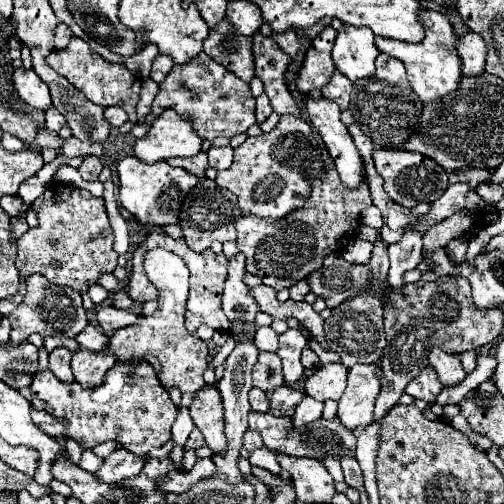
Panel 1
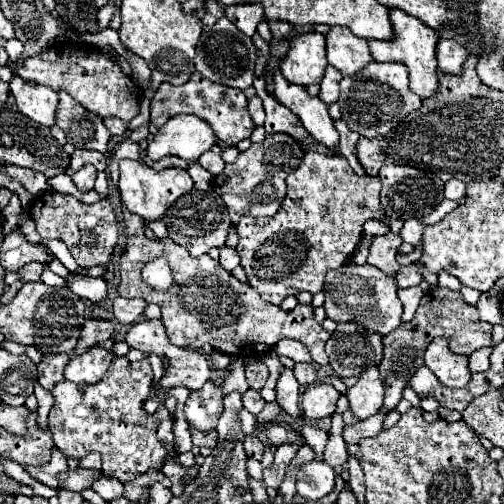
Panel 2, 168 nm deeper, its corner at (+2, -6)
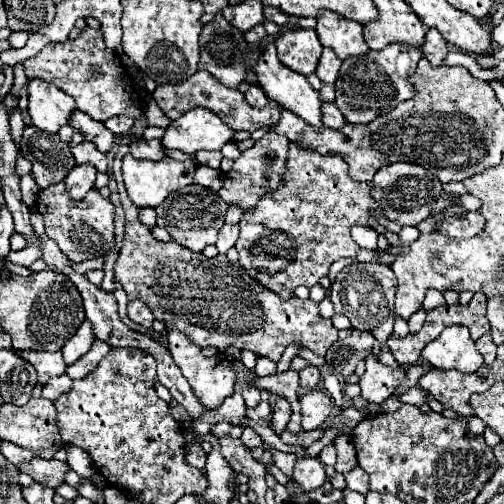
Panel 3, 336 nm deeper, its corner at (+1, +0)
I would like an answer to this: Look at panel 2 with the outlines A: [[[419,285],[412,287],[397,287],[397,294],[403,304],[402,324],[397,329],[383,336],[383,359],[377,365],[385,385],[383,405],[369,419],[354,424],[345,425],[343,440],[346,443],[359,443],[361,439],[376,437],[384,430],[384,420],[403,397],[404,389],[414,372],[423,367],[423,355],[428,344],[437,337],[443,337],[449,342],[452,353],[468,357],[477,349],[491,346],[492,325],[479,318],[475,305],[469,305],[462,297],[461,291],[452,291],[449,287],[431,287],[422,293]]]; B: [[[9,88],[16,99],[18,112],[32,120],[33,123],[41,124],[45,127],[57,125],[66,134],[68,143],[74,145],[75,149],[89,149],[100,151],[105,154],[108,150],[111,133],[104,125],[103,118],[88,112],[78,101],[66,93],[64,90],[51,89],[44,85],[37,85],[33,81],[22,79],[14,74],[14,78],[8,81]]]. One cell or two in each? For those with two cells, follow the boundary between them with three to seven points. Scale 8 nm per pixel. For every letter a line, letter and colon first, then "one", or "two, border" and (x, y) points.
A: two, border (423, 293), (413, 317), (403, 322)
B: two, border (57, 91), (58, 102), (54, 111), (55, 124)

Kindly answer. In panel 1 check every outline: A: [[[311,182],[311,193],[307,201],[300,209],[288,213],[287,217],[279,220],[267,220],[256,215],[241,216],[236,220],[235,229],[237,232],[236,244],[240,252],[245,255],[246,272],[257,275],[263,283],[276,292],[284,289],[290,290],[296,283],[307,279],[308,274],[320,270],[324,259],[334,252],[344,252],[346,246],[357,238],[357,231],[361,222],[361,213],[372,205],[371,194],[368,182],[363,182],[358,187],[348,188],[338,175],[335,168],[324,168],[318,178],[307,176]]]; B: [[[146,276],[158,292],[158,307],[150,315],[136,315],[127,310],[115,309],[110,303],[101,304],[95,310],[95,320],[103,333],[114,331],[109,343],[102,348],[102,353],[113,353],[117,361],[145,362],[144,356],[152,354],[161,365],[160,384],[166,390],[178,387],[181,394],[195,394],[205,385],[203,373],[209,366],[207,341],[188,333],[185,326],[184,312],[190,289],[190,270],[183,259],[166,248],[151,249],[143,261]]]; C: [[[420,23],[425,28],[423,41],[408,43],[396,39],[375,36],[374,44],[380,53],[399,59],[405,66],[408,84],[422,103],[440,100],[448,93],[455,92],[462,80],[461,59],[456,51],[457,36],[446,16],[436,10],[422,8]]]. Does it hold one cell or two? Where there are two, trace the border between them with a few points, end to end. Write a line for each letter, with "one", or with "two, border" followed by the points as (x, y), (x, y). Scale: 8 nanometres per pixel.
A: one
B: two, border (139, 316), (131, 324), (118, 328), (114, 332)
C: one

